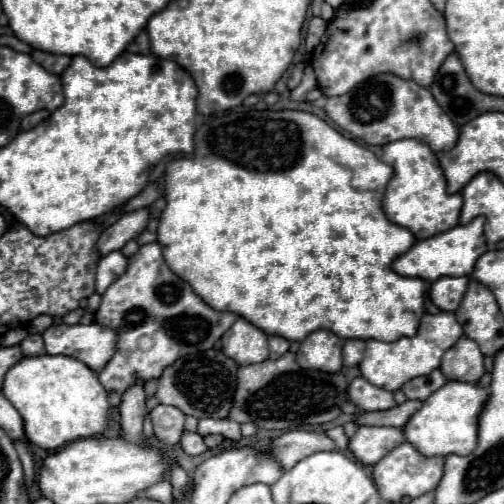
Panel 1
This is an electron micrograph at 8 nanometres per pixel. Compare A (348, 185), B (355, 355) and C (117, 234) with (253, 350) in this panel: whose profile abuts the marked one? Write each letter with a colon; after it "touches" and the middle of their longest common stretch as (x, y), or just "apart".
A: touches (254, 324)
B: apart
C: apart

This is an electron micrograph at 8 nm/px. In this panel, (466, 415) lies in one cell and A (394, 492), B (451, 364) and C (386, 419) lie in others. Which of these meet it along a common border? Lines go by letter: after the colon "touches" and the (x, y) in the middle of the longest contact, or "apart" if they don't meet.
A: touches (422, 452)
B: touches (462, 381)
C: touches (413, 415)

